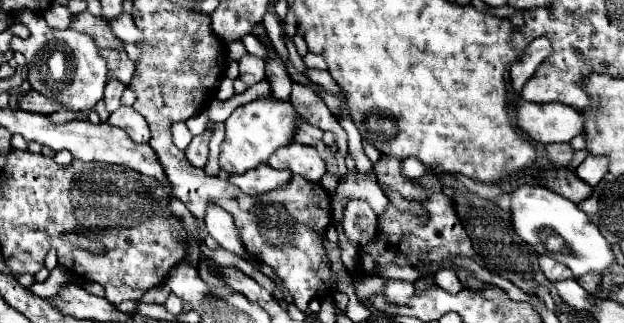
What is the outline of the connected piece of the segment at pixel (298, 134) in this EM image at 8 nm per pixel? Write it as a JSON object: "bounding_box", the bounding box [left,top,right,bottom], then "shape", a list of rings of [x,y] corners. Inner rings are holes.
{"bounding_box":[293,122,327,154],"shape":[[[299,122],[297,130],[295,130],[295,136],[293,136],[293,142],[309,144],[309,146],[317,148],[319,154],[325,154],[325,152],[327,152],[327,146],[323,144],[321,136],[323,136],[323,132],[321,132],[319,128],[315,128],[315,126],[307,124],[307,122]]]}

